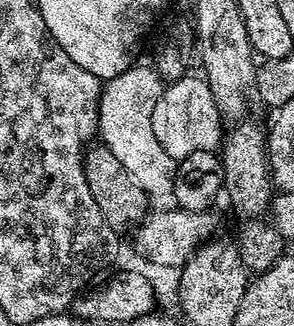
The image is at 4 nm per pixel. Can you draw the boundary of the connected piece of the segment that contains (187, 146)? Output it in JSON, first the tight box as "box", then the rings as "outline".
{"box":[152,73,223,160],"outline":[[[196,73],[184,74],[182,78],[172,79],[164,87],[162,95],[155,103],[152,113],[152,131],[159,140],[160,147],[168,156],[178,160],[193,152],[216,151],[223,141],[223,119],[211,96],[211,88],[204,77]]]}

